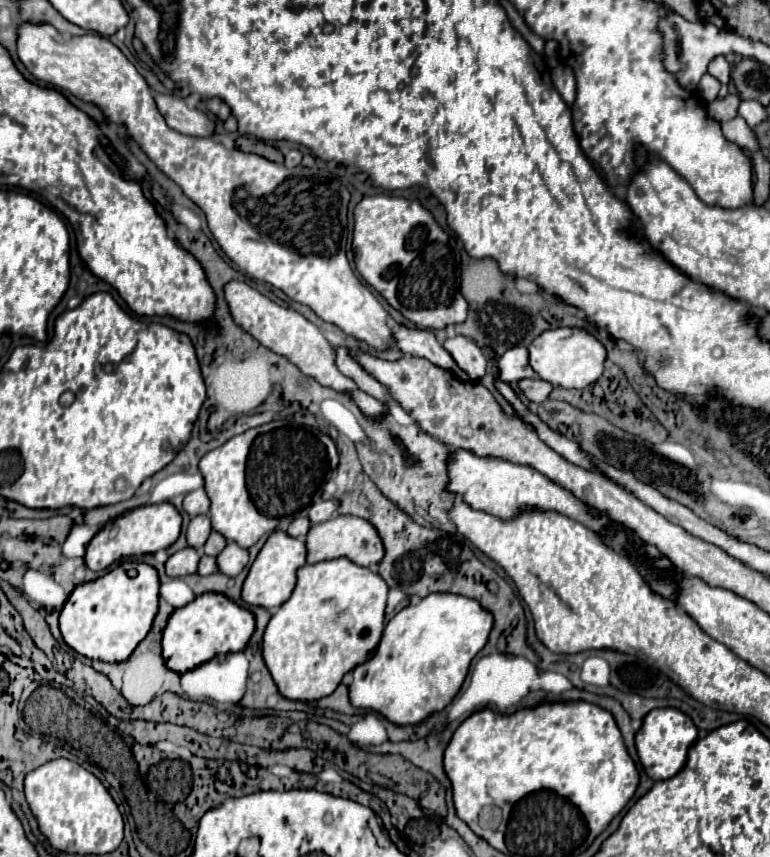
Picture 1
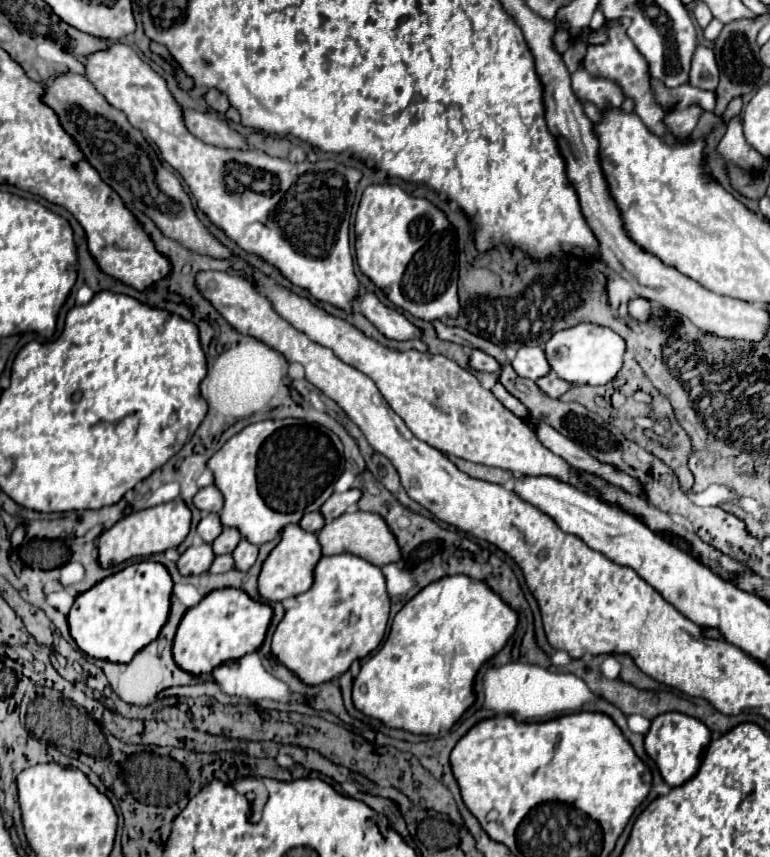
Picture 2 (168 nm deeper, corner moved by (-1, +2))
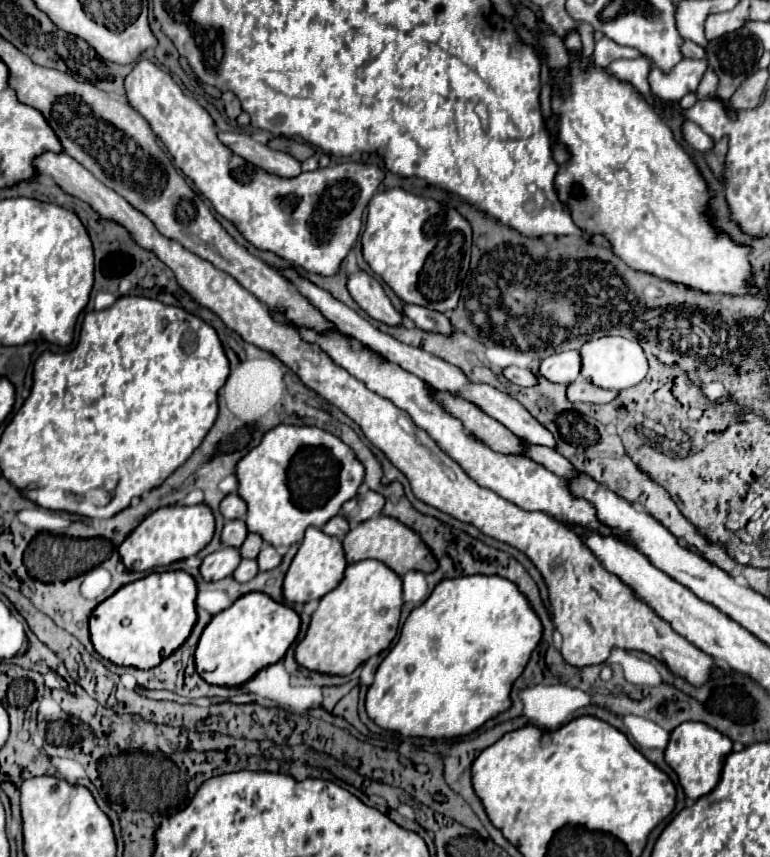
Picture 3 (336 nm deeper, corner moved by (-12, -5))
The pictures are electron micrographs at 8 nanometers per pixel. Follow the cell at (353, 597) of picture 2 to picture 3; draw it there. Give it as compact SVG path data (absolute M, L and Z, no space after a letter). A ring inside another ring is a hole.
M376 559L352 563L336 589L324 595L312 613L304 639L294 649L294 659L308 671L324 675L350 675L366 659L390 647L398 631L402 609L402 579Z

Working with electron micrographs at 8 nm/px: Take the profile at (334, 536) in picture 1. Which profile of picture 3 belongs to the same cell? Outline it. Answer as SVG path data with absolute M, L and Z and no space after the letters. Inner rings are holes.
M376 515L368 521L356 525L354 529L348 531L342 545L344 545L344 553L346 553L348 563L356 563L362 559L378 559L386 567L390 567L396 575L404 575L412 569L422 571L422 573L430 573L436 569L436 559L432 557L432 553L428 551L424 541L412 529L408 529L398 519L392 519L392 517Z

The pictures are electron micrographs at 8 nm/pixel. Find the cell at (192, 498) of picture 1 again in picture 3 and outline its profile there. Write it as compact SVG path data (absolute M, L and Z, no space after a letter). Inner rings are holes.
M230 493L222 499L220 513L224 515L224 519L244 519L246 517L246 503L236 493Z

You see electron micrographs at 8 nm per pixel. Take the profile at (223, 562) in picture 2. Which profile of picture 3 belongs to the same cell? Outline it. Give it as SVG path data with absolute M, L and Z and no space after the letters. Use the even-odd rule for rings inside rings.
M242 559L240 565L238 565L238 569L234 571L232 577L234 577L236 581L244 583L244 581L250 581L256 573L258 573L258 565L256 565L256 561L254 561L254 559Z

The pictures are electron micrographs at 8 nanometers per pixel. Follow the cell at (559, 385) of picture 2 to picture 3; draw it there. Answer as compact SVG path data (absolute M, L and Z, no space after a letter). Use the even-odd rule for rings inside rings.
M576 379L572 385L568 385L566 395L568 395L570 403L582 401L582 403L598 403L598 405L604 405L616 397L614 391L600 389L600 387L592 385L588 381L582 381L582 379Z

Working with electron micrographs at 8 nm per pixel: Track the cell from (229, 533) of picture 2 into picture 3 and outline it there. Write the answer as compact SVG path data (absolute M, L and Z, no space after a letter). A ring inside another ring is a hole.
M250 533L238 551L240 551L240 555L246 557L246 559L256 559L260 547L262 547L262 537L256 535L256 533Z

